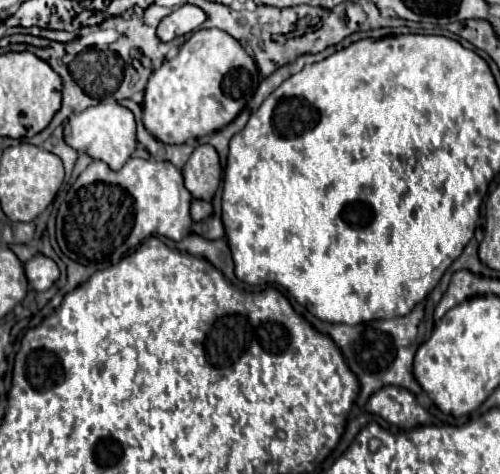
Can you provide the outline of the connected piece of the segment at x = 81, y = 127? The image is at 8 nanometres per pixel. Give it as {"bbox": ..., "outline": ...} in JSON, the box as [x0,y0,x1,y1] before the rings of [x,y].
{"bbox":[64,99,137,169],"outline":[[[112,99],[92,105],[64,125],[64,141],[76,151],[86,151],[90,157],[108,163],[108,167],[120,169],[137,148],[135,117],[128,107]]]}

